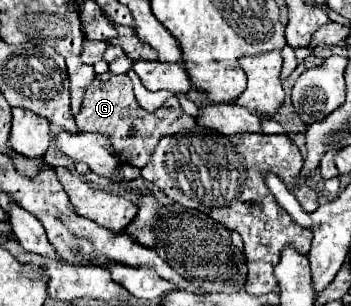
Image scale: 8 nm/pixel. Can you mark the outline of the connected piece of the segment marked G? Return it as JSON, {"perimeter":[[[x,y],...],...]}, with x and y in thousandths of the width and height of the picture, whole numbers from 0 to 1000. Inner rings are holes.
{"perimeter":[[[299,235],[288,248],[271,248],[254,275],[231,359],[214,379],[225,431],[282,431],[299,438],[316,458],[316,477],[339,523],[356,523],[356,536],[407,549],[442,490],[447,464],[476,438],[504,438],[516,425],[538,425],[556,412],[556,386],[533,379],[521,353],[510,346],[504,320],[487,314],[442,373],[413,366],[379,307],[379,281],[362,242],[316,242]]]}

